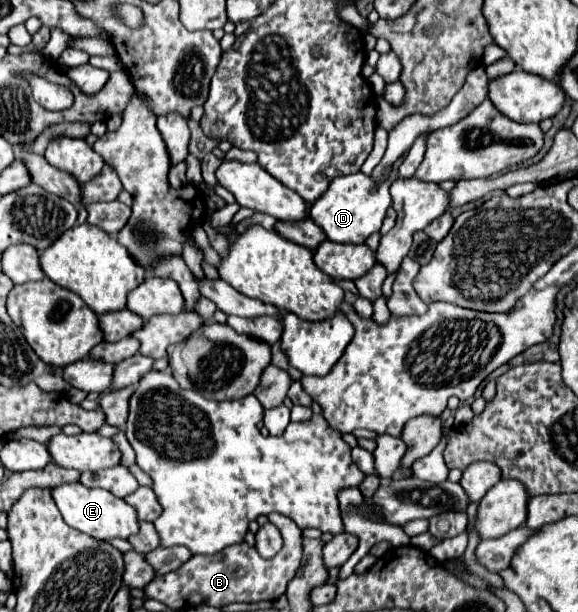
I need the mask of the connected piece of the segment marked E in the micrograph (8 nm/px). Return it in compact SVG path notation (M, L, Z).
M64 483L54 487L52 491L54 501L64 517L64 521L94 539L110 541L110 539L128 539L130 535L138 533L138 515L132 505L128 505L124 499L118 499L116 495L104 491L104 489L88 489L80 483Z

